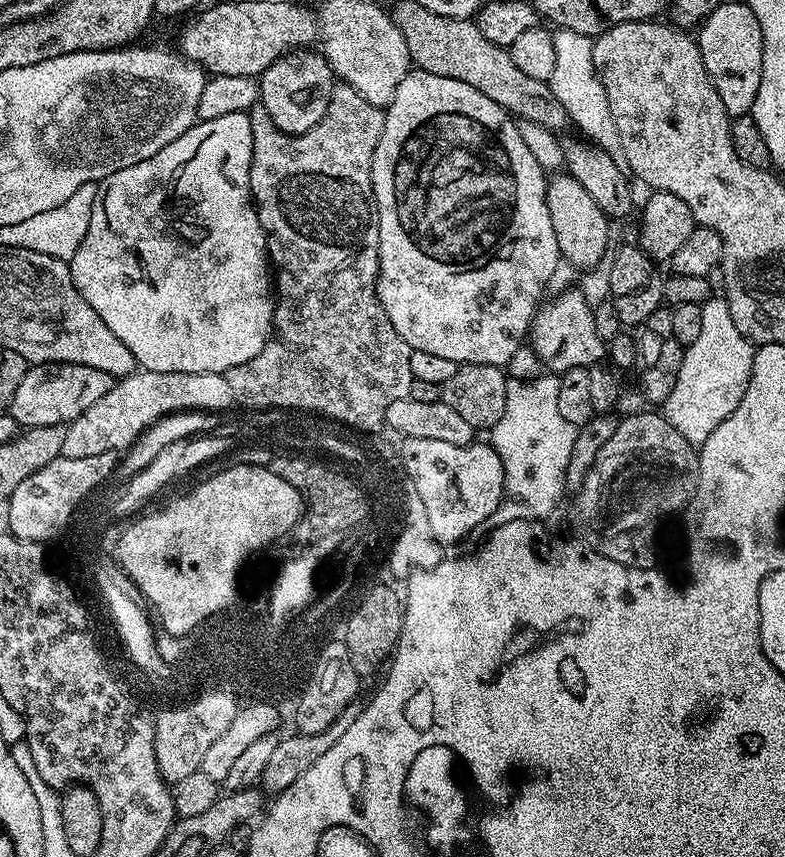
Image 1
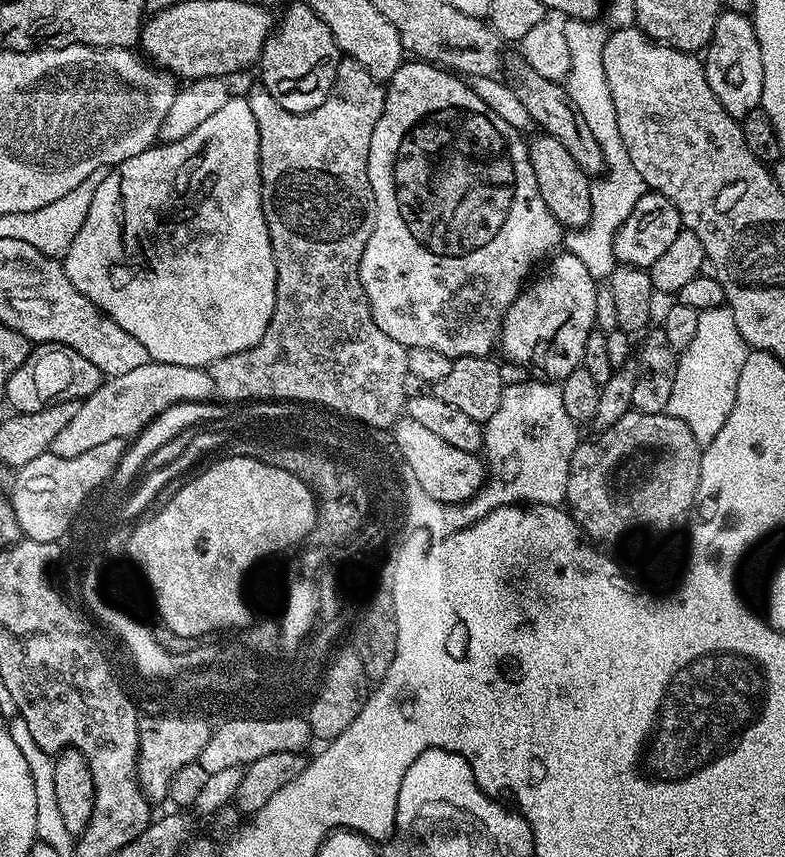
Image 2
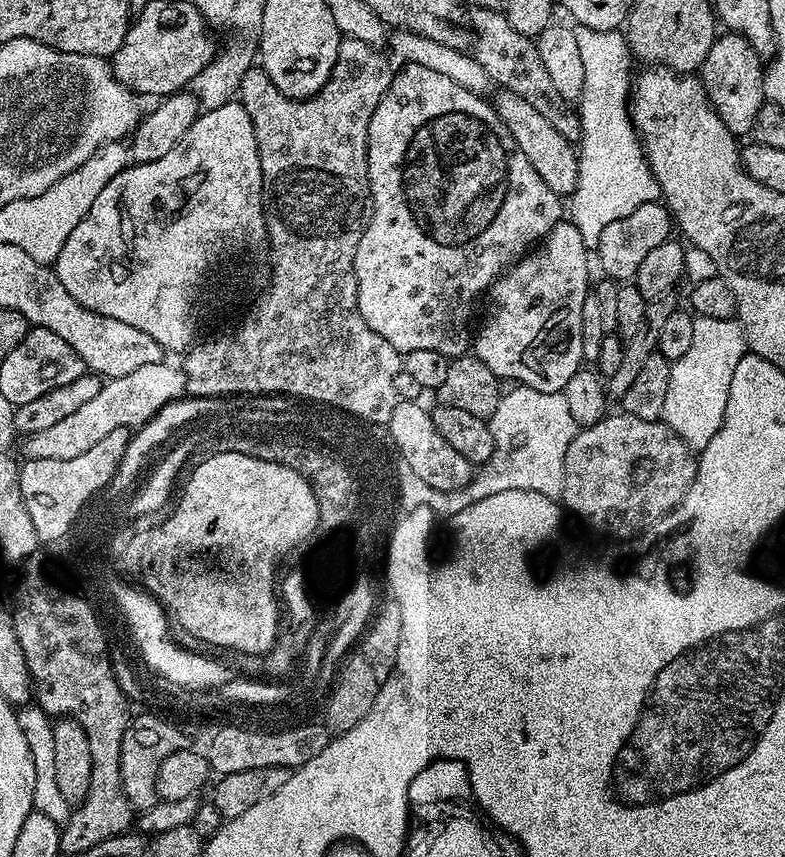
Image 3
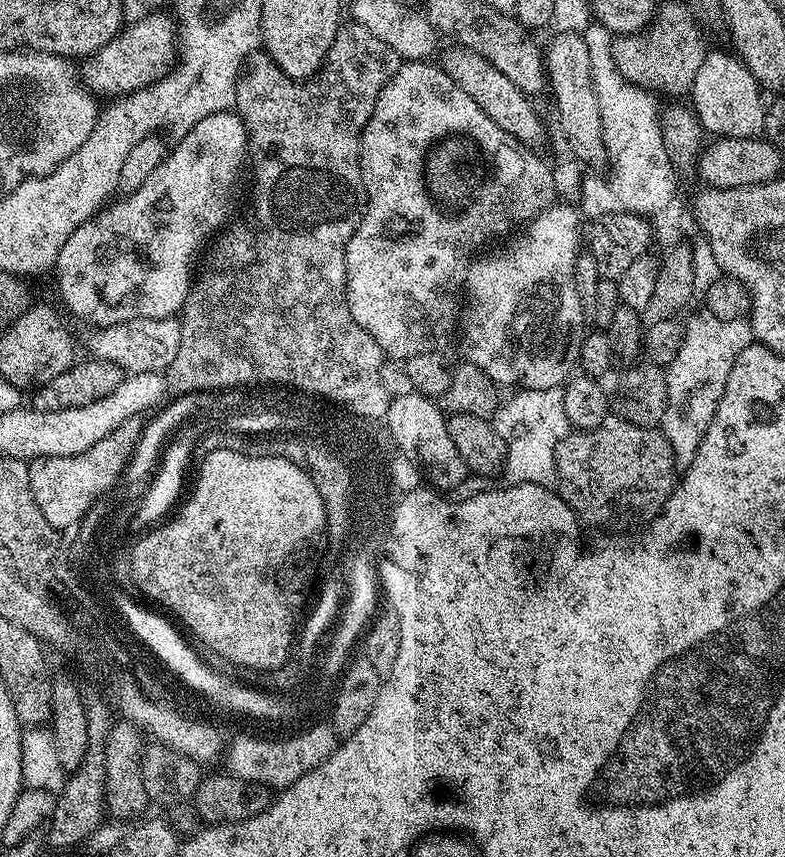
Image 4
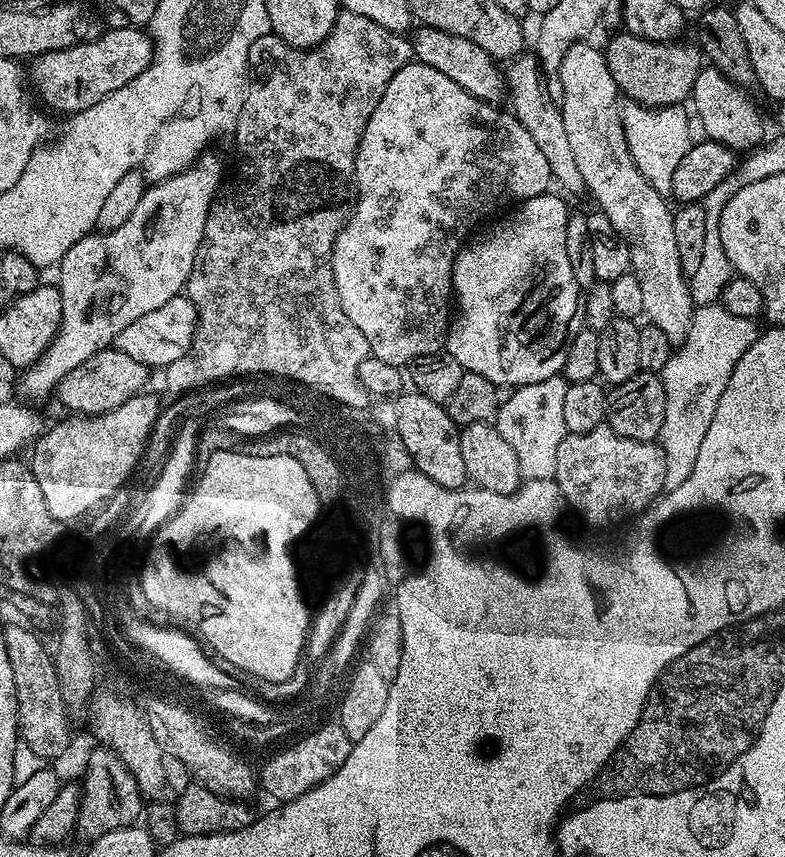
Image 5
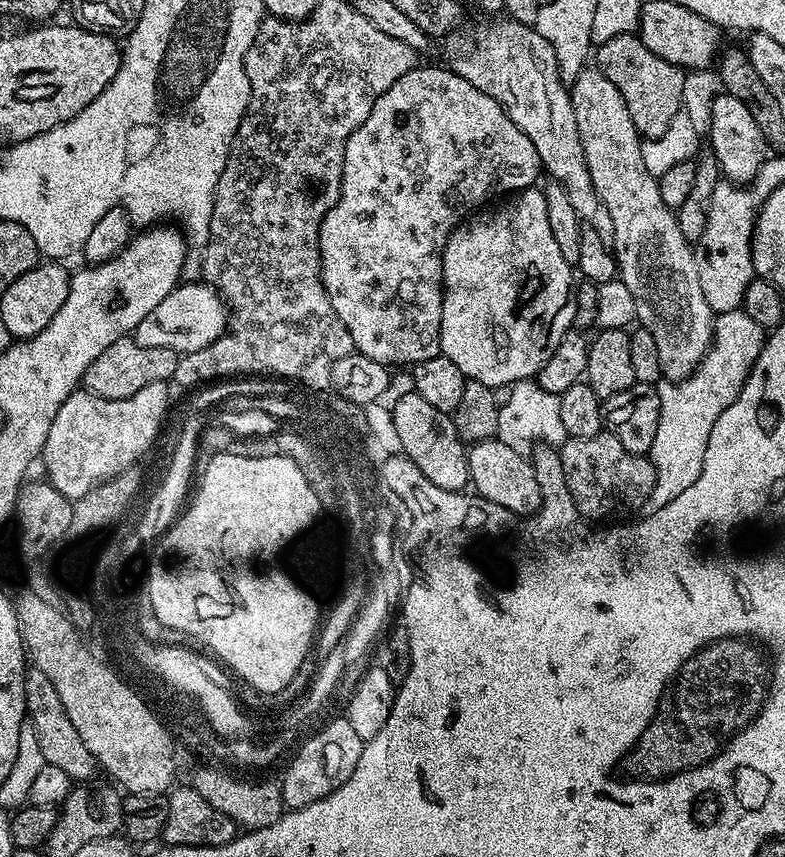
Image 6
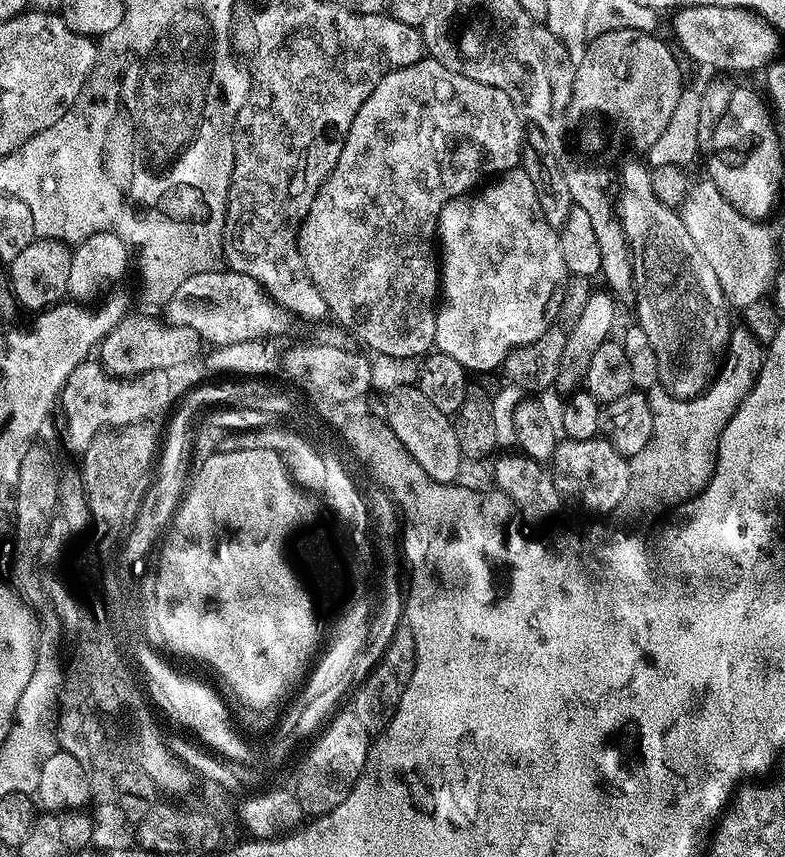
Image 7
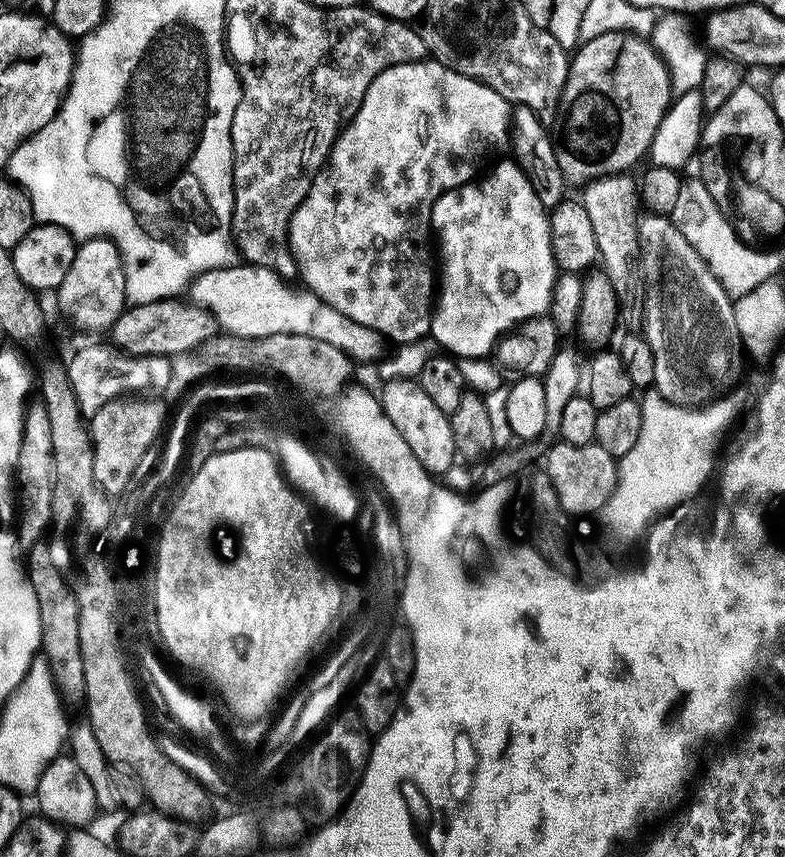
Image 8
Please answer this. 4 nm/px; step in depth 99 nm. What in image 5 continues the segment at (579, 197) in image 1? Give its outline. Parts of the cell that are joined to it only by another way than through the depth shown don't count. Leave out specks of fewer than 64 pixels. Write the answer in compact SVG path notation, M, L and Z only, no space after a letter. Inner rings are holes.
M421 25L415 29L415 32L416 36L411 37L410 43L413 57L419 63L441 71L446 78L451 78L458 83L458 86L462 86L462 90L466 90L466 94L484 101L489 106L499 105L499 100L503 101L505 99L505 77L501 69L499 72L497 61L488 52L482 50L480 46L476 46L469 39L447 34L447 32L434 27Z

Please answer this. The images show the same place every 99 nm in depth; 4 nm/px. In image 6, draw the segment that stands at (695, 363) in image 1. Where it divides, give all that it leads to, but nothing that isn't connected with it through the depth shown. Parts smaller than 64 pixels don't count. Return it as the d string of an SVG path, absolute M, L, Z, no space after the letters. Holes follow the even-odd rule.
M737 310L717 315L712 326L712 344L694 374L679 382L661 379L655 385L660 399L660 417L650 453L656 484L646 501L649 509L666 506L666 502L682 494L682 490L702 474L710 430L714 430L714 422L718 422L722 410L738 398L740 387L746 382L765 339L765 329L760 328L750 314Z

